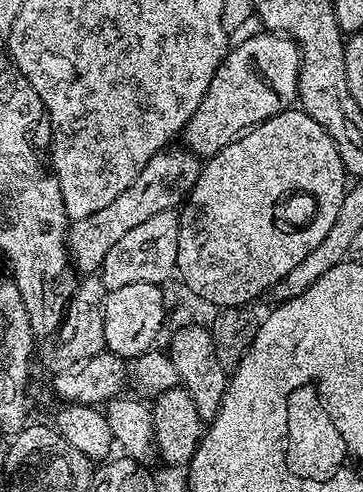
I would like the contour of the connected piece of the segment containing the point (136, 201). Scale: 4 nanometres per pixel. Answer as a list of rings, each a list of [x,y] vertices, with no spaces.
[[[174,149],[152,156],[152,160],[144,164],[144,172],[140,172],[140,176],[136,176],[136,180],[128,184],[128,188],[124,188],[124,192],[120,192],[120,196],[116,196],[108,208],[100,208],[100,212],[92,212],[92,216],[76,218],[69,223],[66,244],[75,267],[83,275],[93,270],[94,273],[101,271],[104,256],[108,256],[108,251],[132,228],[144,224],[144,220],[156,216],[156,212],[173,210],[185,203],[186,195],[196,184],[204,162],[188,149]]]

